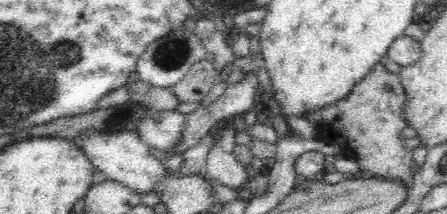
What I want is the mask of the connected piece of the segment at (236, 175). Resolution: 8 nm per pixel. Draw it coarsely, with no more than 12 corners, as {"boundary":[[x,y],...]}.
{"boundary":[[232,120],[216,134],[202,171],[227,188],[242,192],[246,167],[233,154]]}

